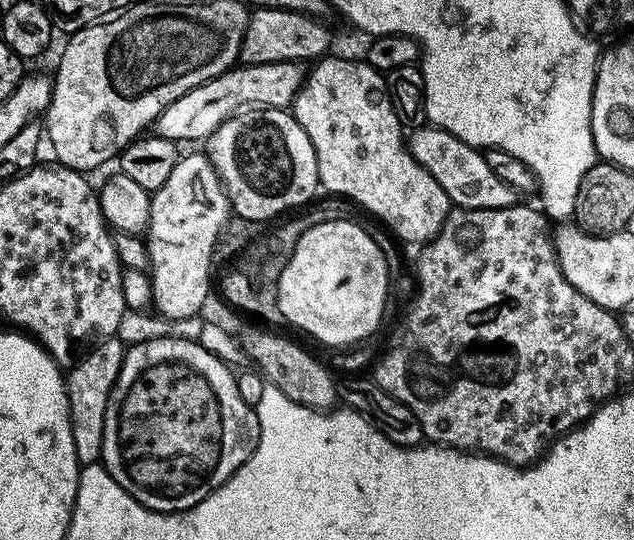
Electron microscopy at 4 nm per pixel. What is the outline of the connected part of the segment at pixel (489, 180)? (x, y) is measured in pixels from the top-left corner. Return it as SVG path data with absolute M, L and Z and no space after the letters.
M418 127L409 134L410 154L444 187L448 199L460 209L503 209L515 204L514 188L488 167L485 156L474 146L437 127Z

